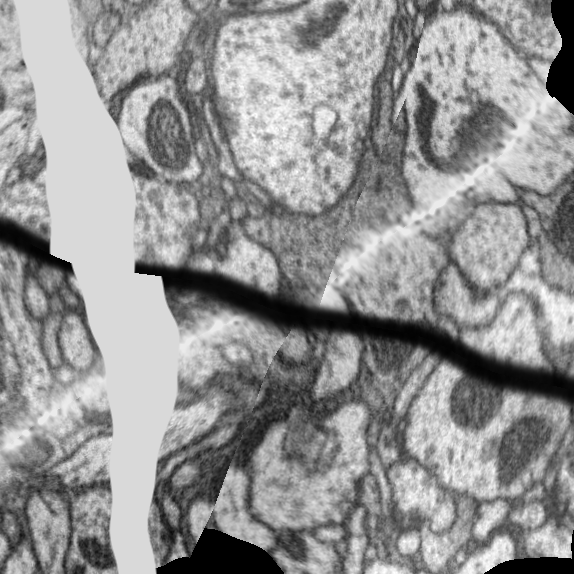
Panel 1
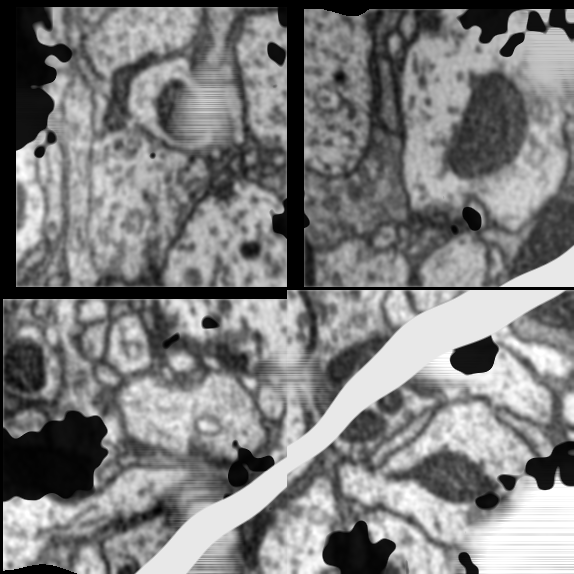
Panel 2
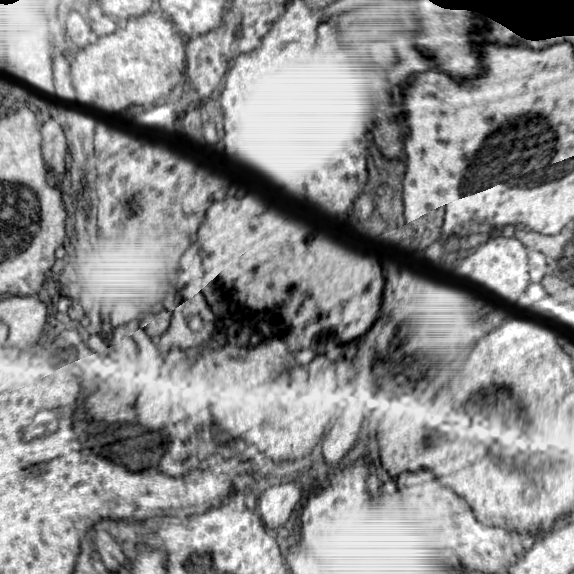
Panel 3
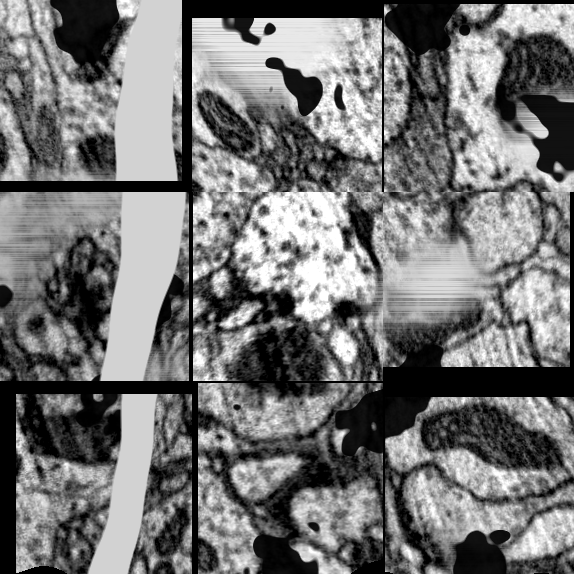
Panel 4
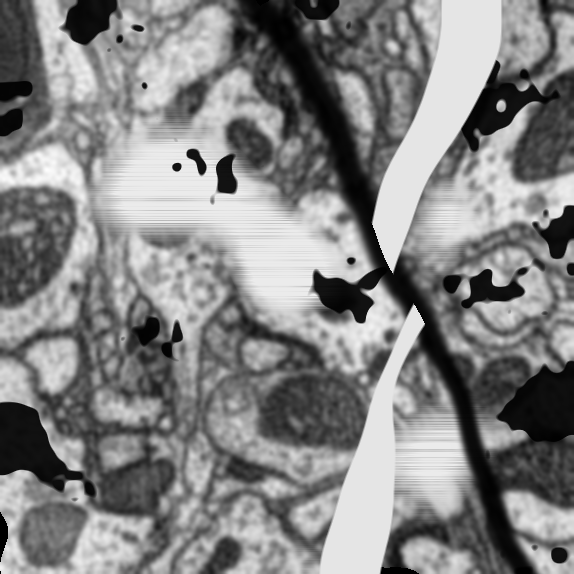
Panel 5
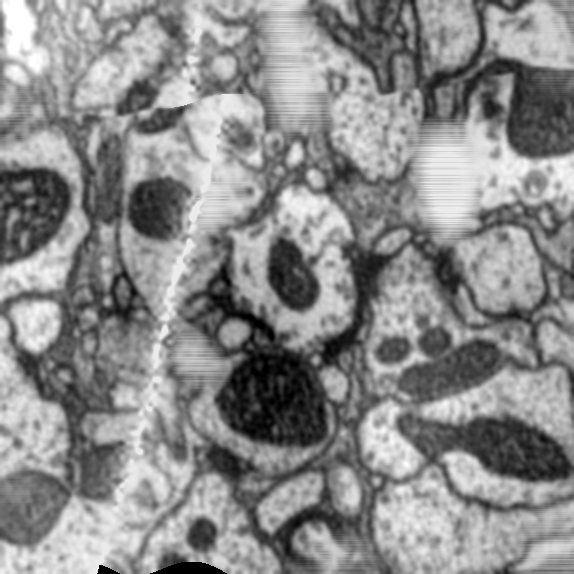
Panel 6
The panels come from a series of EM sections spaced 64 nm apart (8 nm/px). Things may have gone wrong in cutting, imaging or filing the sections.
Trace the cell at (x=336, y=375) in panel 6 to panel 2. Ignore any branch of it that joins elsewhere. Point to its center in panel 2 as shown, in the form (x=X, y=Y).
(x=271, y=402)

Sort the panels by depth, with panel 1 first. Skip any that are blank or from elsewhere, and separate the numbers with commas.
1, 2, 3, 4, 5, 6

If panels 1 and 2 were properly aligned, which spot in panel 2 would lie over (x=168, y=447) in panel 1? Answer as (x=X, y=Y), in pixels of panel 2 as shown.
(x=167, y=493)

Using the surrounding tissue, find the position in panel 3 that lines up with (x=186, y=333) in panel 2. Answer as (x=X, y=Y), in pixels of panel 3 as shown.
(x=243, y=303)

